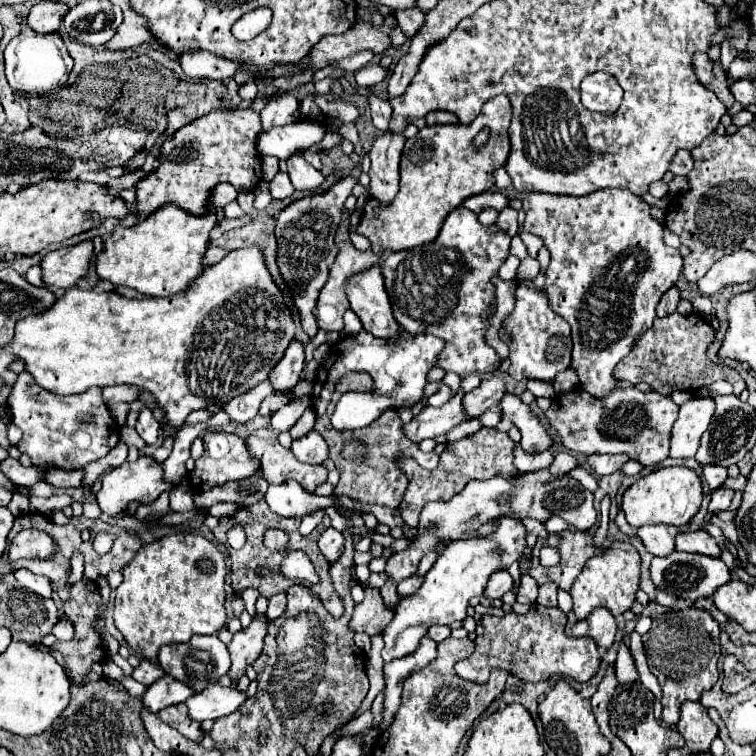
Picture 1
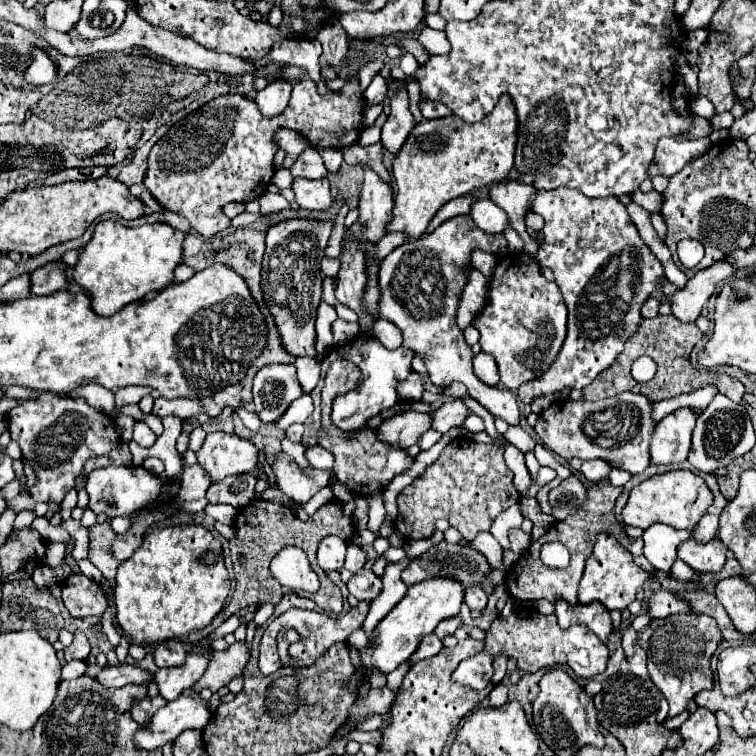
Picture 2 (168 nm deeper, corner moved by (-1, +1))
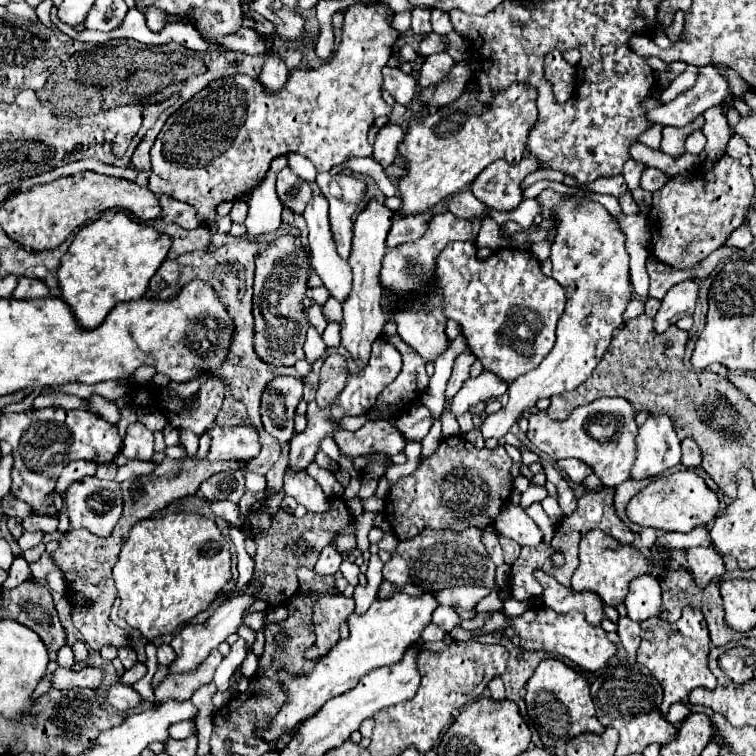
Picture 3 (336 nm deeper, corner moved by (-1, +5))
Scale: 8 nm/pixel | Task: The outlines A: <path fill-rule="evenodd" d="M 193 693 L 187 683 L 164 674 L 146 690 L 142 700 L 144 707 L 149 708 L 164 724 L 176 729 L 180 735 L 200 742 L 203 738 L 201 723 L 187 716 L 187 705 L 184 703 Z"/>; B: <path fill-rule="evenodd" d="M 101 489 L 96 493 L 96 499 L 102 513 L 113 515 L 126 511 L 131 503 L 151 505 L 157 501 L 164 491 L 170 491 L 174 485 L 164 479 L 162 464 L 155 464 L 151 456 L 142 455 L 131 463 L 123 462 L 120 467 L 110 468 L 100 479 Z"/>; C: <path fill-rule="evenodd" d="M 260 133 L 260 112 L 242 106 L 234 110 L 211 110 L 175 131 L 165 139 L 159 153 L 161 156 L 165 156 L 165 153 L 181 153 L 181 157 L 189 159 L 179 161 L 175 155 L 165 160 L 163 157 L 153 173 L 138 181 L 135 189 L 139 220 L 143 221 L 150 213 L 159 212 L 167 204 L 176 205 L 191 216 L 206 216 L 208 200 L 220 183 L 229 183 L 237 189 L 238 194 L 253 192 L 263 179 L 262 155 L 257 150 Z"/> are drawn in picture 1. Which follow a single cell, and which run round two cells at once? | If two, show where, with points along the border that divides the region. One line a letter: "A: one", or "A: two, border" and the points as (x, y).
A: two, border (183, 703), (178, 702), (165, 706), (156, 714)
B: one
C: one

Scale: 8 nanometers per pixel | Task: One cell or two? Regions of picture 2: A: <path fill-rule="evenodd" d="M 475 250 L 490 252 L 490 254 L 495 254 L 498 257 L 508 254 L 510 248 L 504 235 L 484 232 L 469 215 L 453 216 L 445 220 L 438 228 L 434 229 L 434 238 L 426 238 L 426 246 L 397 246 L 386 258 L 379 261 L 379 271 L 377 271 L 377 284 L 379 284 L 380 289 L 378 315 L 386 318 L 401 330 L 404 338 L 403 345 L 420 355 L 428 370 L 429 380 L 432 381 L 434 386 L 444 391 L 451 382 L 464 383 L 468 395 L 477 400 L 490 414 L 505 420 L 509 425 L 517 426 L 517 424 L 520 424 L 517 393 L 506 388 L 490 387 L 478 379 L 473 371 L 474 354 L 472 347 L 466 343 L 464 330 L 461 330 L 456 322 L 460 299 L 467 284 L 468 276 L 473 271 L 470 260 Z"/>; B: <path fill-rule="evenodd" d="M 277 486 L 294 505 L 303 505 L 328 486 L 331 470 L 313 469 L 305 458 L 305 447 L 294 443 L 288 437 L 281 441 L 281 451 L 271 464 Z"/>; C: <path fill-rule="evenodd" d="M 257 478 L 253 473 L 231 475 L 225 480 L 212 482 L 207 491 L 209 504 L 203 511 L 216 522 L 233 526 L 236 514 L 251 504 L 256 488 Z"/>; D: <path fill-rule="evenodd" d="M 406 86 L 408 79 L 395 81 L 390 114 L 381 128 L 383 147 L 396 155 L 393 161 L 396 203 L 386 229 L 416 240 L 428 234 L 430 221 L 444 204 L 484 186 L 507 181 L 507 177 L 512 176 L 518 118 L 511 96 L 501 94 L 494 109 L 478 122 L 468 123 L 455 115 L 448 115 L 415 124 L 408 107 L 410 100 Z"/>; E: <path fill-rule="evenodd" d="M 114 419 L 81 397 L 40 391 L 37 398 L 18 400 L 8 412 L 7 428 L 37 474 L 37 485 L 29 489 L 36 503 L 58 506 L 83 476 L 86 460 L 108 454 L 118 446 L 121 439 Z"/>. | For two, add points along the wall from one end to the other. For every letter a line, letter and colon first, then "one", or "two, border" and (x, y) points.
A: one
B: two, border (281, 451), (287, 453), (302, 468), (308, 467)
C: two, border (209, 502), (227, 503), (238, 510)
D: two, border (415, 124), (405, 139), (395, 154)
E: one

